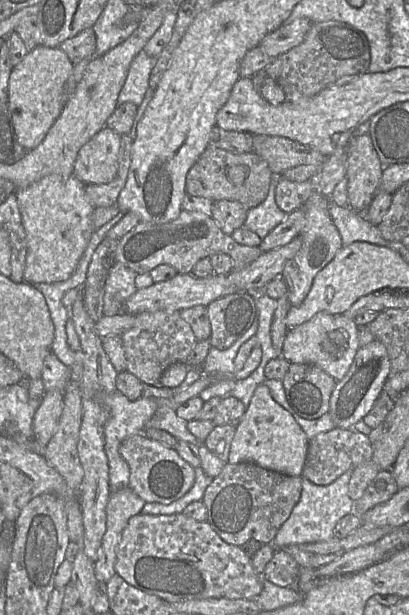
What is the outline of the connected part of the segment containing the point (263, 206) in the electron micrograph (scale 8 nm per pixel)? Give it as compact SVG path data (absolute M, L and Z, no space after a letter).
M272 174L266 199L258 206L247 210L246 219L242 226L255 233L261 240L287 215L275 203L274 196L278 177Z

